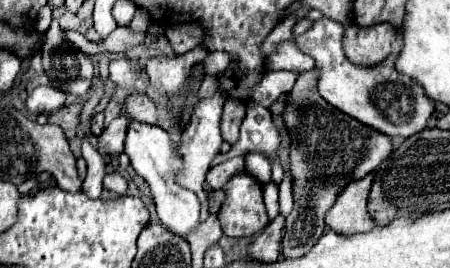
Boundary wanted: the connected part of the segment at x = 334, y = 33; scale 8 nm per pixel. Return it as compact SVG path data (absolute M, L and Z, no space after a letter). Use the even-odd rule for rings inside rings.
M322 17L312 23L312 27L300 35L298 47L306 55L310 55L316 61L314 71L318 71L318 93L332 103L336 109L352 115L354 119L360 119L362 123L368 123L370 127L376 127L378 131L384 131L392 137L410 137L420 133L432 111L432 101L412 83L412 79L400 75L400 93L398 93L398 73L394 69L396 61L396 49L378 65L362 67L354 65L340 47L340 35L344 33L342 23L336 23L328 17Z

